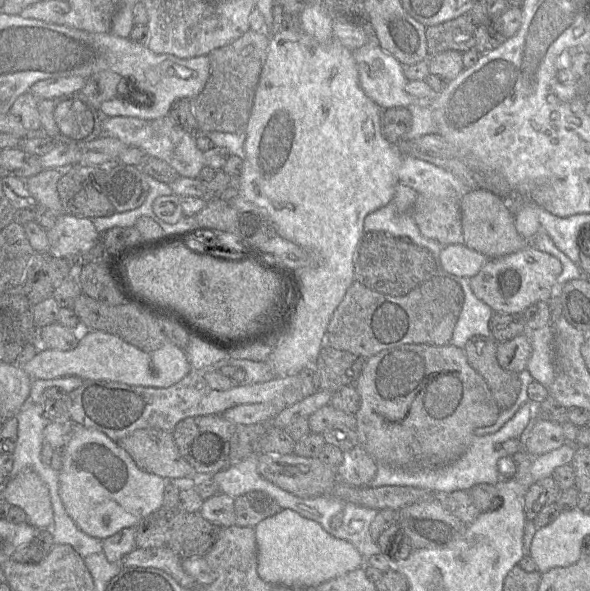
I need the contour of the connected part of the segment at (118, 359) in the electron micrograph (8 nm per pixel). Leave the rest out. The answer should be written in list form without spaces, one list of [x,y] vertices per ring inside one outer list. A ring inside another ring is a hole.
[[[81,330],[79,343],[73,350],[41,349],[20,367],[33,380],[77,376],[82,380],[112,381],[152,388],[168,388],[191,371],[184,350],[169,340],[156,350],[143,351],[115,335],[93,330]]]

